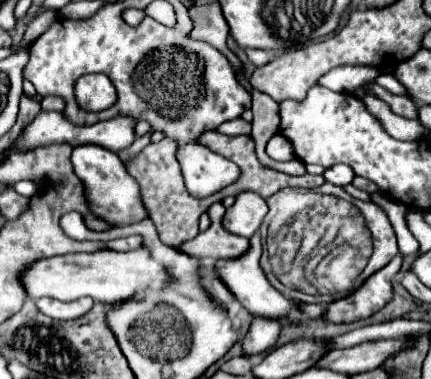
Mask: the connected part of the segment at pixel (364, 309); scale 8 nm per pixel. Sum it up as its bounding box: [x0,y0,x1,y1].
[326,254,404,322]

